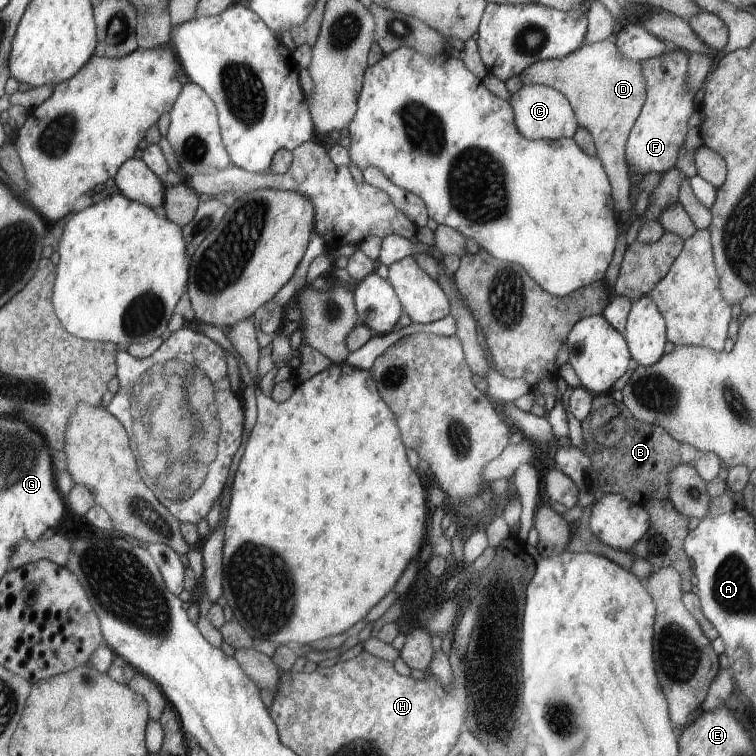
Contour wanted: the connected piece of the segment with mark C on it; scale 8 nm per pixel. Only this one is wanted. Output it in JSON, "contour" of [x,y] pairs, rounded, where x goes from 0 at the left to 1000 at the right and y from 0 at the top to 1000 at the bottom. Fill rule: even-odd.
{"contour":[[[692,112],[685,122],[676,126],[673,135],[683,148],[685,173],[700,185],[758,183],[767,169],[757,136],[738,119],[721,112]]]}

